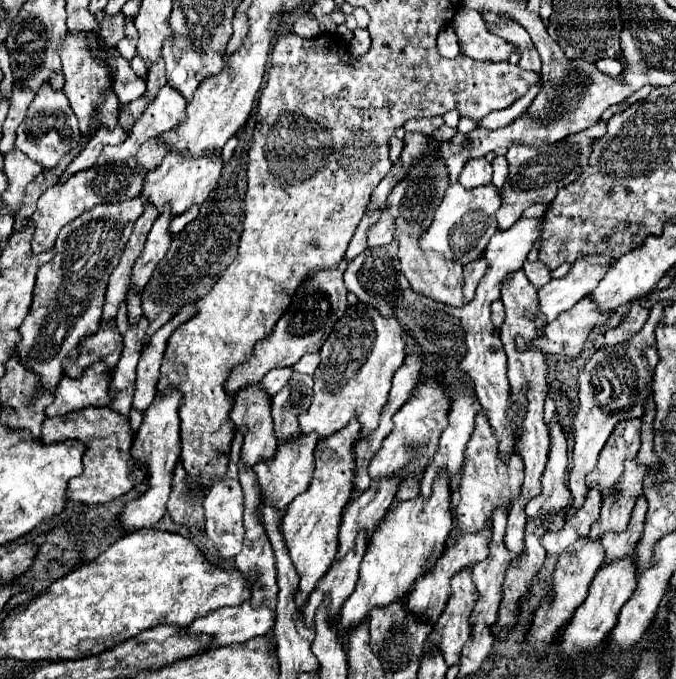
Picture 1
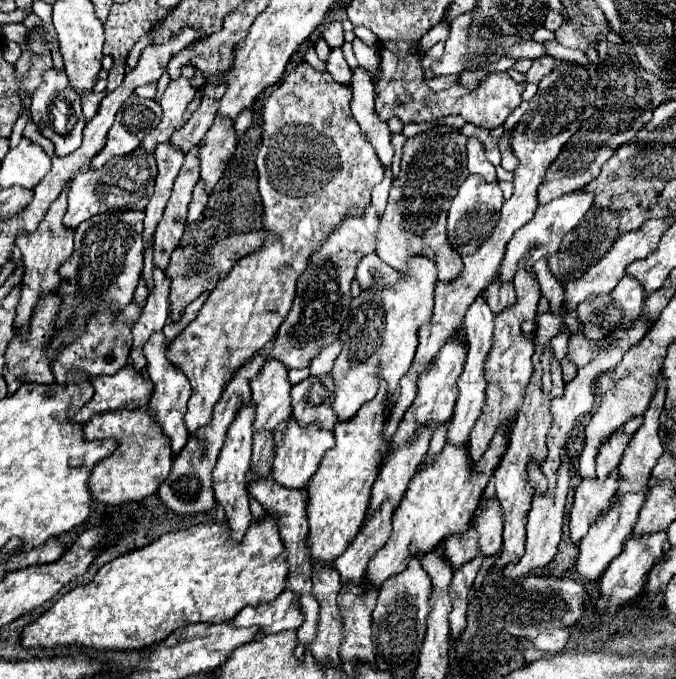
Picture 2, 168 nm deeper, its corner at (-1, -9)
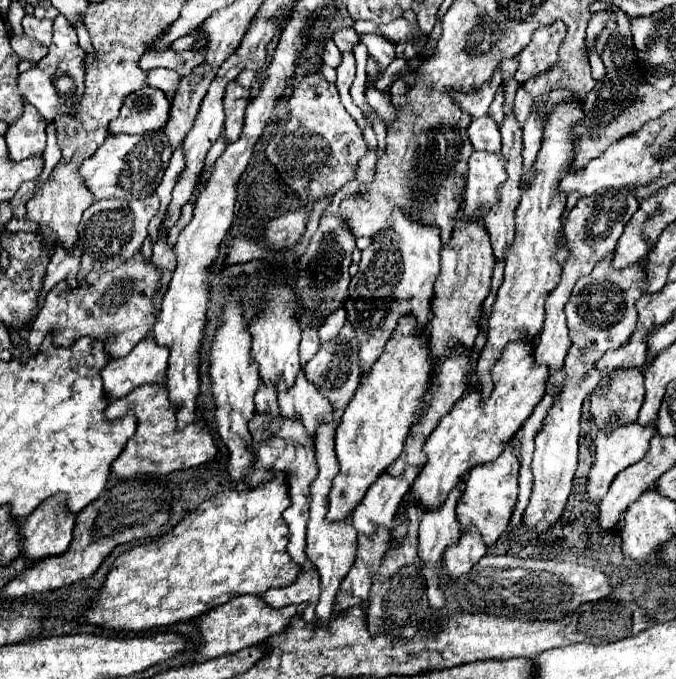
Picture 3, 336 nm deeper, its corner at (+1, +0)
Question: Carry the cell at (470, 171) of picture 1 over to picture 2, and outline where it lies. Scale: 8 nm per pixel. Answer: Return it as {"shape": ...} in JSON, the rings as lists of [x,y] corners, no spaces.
{"shape":[[[468,138],[468,158],[466,158],[466,166],[468,166],[470,174],[482,176],[488,182],[494,182],[496,180],[496,170],[486,160],[484,146],[482,146],[482,142],[478,138]]]}

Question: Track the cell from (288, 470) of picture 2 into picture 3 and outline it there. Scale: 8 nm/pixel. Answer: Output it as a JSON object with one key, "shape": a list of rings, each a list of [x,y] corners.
{"shape":[[[304,371],[298,373],[292,387],[286,387],[284,379],[280,381],[278,403],[280,403],[280,413],[284,417],[300,417],[310,437],[314,437],[316,423],[332,419],[330,401],[320,393],[320,389],[314,383],[306,379]]]}

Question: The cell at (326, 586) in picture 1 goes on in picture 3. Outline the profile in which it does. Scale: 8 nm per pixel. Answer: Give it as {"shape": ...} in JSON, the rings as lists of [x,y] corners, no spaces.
{"shape":[[[406,467],[406,471],[398,477],[384,471],[352,511],[354,529],[370,535],[374,533],[376,525],[392,527],[392,519],[418,473],[418,467]]]}

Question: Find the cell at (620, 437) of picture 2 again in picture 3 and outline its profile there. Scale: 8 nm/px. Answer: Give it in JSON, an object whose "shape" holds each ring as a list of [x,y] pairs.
{"shape":[[[618,369],[608,377],[610,389],[606,393],[592,393],[590,411],[604,427],[608,419],[616,417],[618,423],[632,423],[644,401],[644,375],[642,369]]]}

